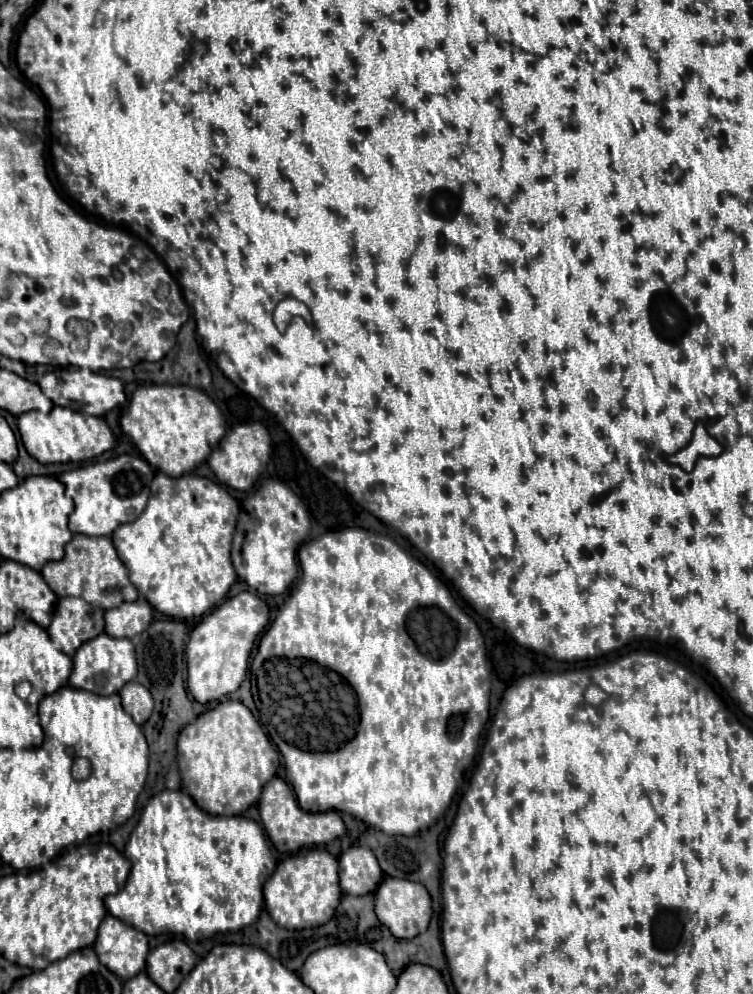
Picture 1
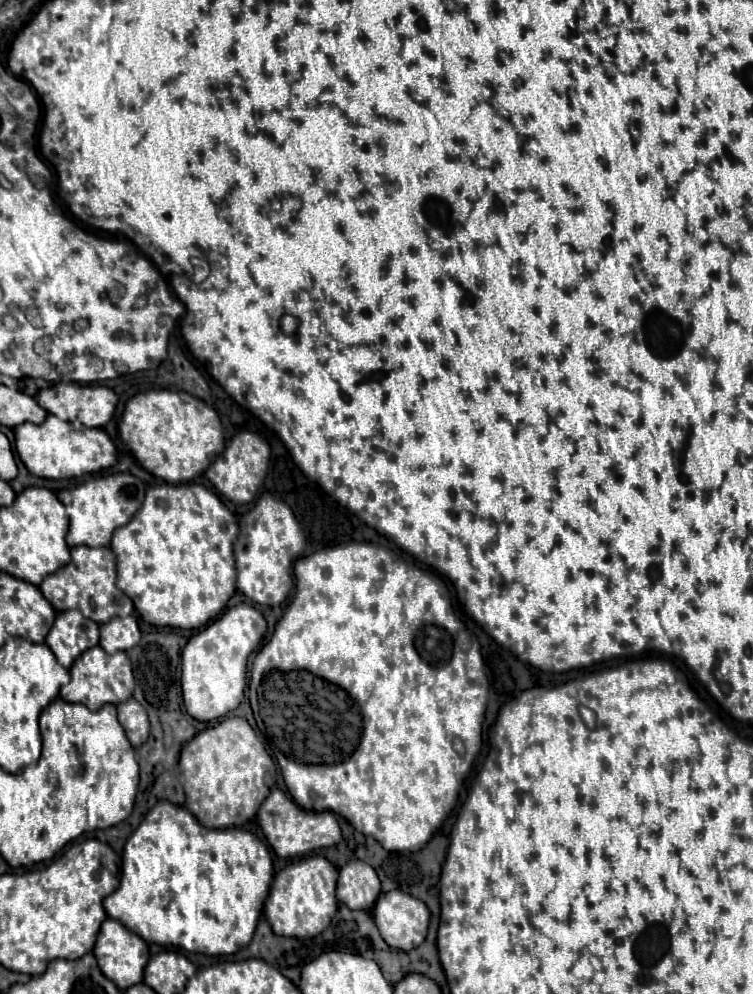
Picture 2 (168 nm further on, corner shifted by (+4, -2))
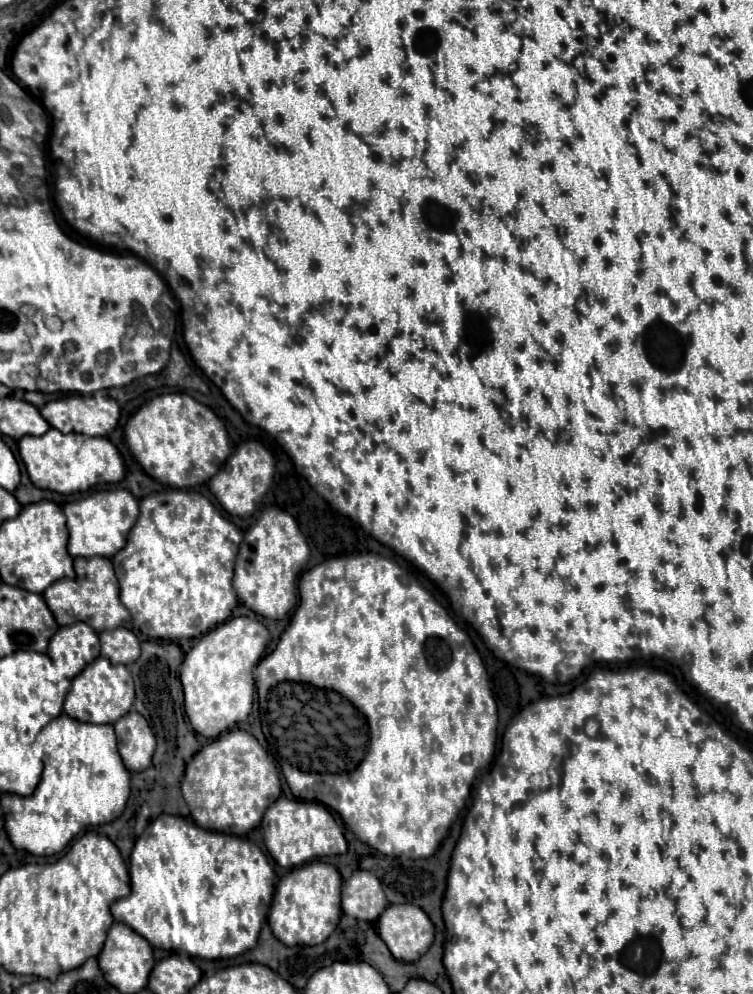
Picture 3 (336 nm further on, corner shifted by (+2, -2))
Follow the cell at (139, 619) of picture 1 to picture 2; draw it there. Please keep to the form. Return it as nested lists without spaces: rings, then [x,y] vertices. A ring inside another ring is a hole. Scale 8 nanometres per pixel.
[[[134,616],[112,618],[106,624],[100,624],[100,646],[106,652],[128,652],[138,644],[140,628]]]

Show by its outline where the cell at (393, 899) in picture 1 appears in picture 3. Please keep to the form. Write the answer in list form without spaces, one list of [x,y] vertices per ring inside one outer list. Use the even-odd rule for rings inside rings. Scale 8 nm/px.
[[[390,904],[378,918],[378,934],[396,960],[414,962],[434,940],[434,924],[416,904]]]

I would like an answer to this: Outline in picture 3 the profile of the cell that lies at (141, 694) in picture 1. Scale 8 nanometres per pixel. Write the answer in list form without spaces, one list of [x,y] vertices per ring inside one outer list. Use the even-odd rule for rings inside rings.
[[[130,710],[114,722],[114,730],[118,736],[118,750],[126,768],[130,772],[148,768],[156,748],[156,738],[146,718],[140,712]]]

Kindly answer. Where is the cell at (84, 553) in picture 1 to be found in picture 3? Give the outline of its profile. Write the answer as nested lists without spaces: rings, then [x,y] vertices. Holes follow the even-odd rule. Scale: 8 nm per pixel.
[[[104,556],[74,558],[74,572],[76,572],[76,578],[56,580],[42,594],[60,626],[74,624],[74,622],[82,620],[82,622],[90,624],[96,632],[102,632],[108,628],[124,626],[130,620],[128,608],[120,602],[118,580],[114,576],[114,568],[108,558],[104,558]]]

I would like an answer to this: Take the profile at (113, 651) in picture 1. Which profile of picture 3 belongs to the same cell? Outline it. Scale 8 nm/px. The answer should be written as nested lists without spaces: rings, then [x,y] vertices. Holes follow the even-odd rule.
[[[98,656],[72,680],[70,692],[64,700],[64,712],[80,722],[112,724],[132,708],[132,702],[134,702],[134,684],[128,668],[124,664],[112,664],[108,658]]]

